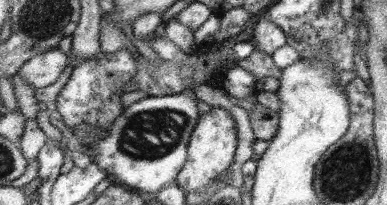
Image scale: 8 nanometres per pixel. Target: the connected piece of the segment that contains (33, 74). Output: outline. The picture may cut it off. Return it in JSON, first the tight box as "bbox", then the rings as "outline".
{"bbox":[17,48,67,88],"outline":[[[59,48],[51,49],[30,58],[17,74],[21,75],[26,83],[36,88],[45,88],[59,78],[59,74],[65,70],[65,64],[67,64],[67,53],[61,52]]]}

